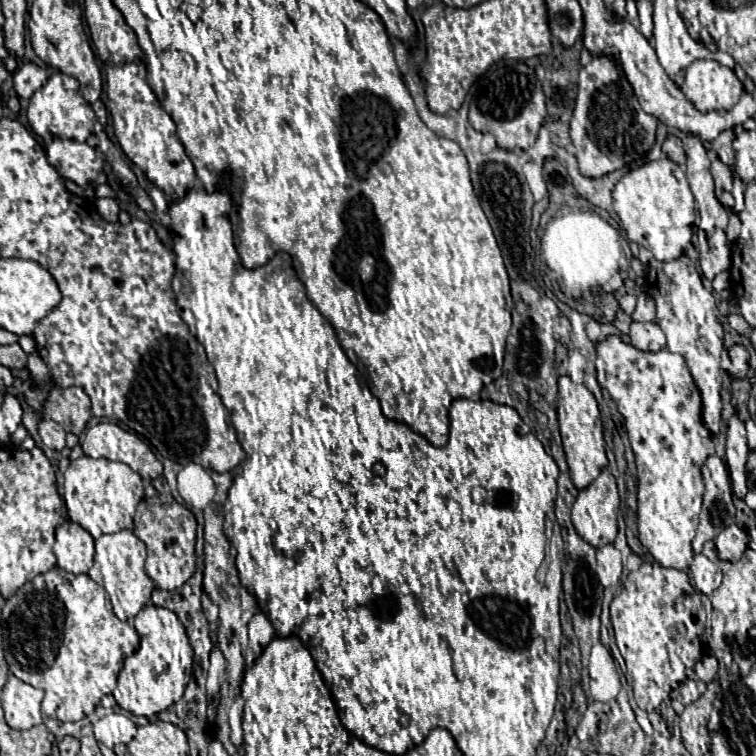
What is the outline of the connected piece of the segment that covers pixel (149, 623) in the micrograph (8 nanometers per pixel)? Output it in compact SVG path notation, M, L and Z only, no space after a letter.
M148 605L134 617L134 627L140 635L140 649L124 661L124 669L118 675L114 697L122 709L134 715L154 717L182 697L186 683L192 675L194 651L188 643L184 625L170 609Z

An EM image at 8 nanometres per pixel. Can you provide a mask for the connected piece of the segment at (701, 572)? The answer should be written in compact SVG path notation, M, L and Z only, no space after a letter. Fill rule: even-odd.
M702 553L700 555L694 555L694 561L690 565L690 573L692 573L692 579L694 579L694 585L704 593L704 595L712 595L714 589L720 587L720 581L722 581L722 573L718 569L716 563L712 563L708 557L704 557Z

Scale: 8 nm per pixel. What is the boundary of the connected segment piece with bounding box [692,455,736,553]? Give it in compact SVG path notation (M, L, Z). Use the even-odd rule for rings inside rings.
M712 455L707 458L701 472L706 491L703 495L698 533L692 541L694 553L700 553L706 541L718 537L722 529L732 525L736 515L731 480L725 460Z

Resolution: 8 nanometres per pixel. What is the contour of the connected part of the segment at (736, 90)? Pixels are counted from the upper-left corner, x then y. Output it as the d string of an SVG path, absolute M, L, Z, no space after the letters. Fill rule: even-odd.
M706 59L694 61L686 67L686 77L680 89L700 111L732 109L744 91L740 79L730 67Z

